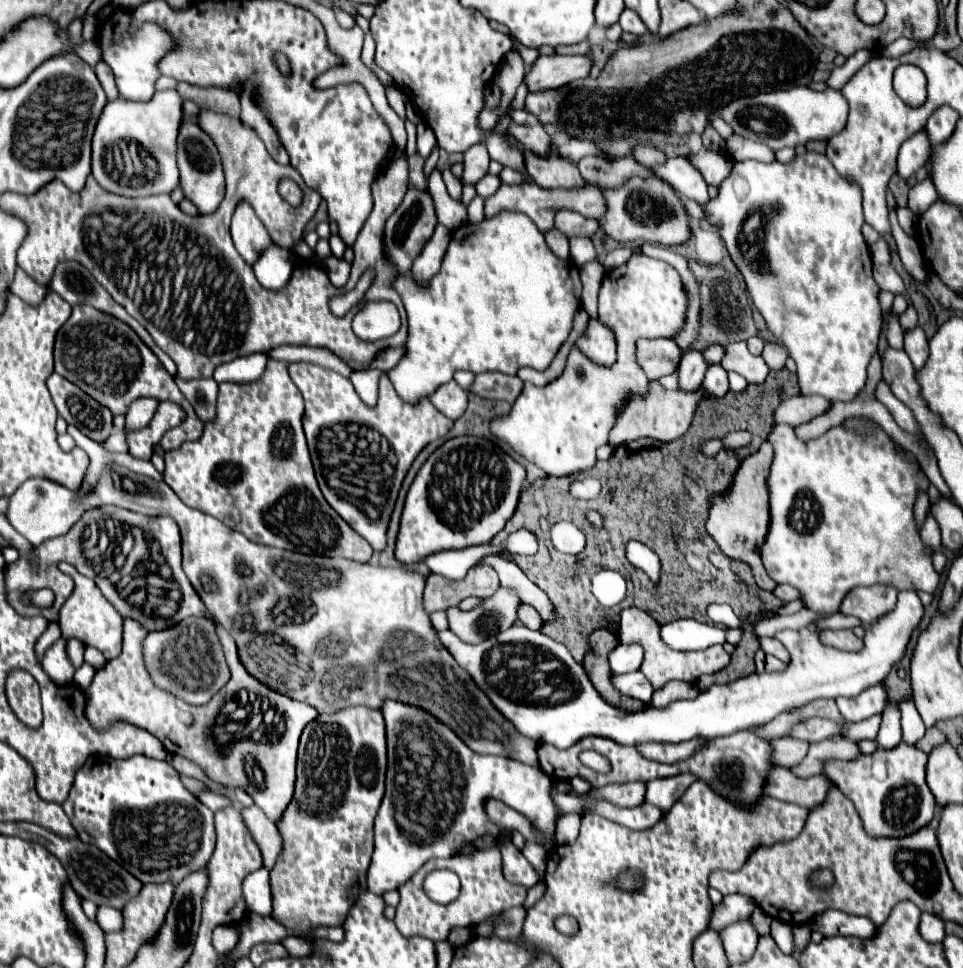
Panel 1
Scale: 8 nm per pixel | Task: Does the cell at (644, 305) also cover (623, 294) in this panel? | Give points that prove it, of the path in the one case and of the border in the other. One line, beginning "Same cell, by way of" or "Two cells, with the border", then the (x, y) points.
Same cell, by way of (634, 301)

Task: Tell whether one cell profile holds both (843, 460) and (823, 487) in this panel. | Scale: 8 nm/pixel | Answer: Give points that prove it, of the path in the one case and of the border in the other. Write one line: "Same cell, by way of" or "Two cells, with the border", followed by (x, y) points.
Same cell, by way of (830, 474)

